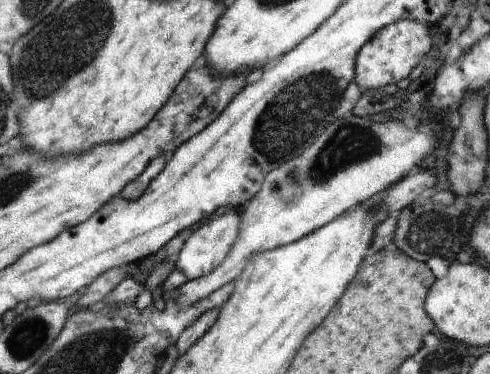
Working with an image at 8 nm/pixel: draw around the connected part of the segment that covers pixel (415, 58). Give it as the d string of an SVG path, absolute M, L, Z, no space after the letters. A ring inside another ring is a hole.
M411 19L398 20L384 26L357 53L354 81L364 90L383 88L407 78L421 58L429 52L432 45L431 34L433 30L430 26Z

